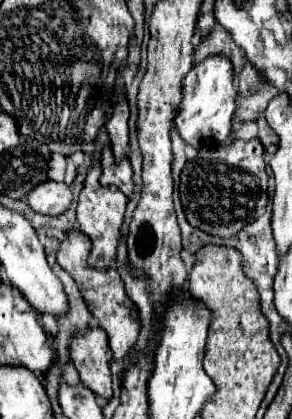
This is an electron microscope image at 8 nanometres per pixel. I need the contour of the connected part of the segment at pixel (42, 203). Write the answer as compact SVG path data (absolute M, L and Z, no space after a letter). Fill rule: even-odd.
M43 182L27 194L29 208L39 214L57 216L63 214L71 204L71 190L63 182Z

